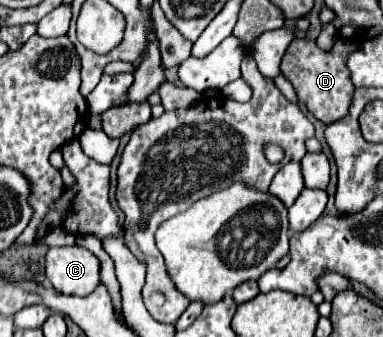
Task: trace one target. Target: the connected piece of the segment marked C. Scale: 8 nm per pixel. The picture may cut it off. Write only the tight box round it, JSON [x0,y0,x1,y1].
[46,245,100,297]

